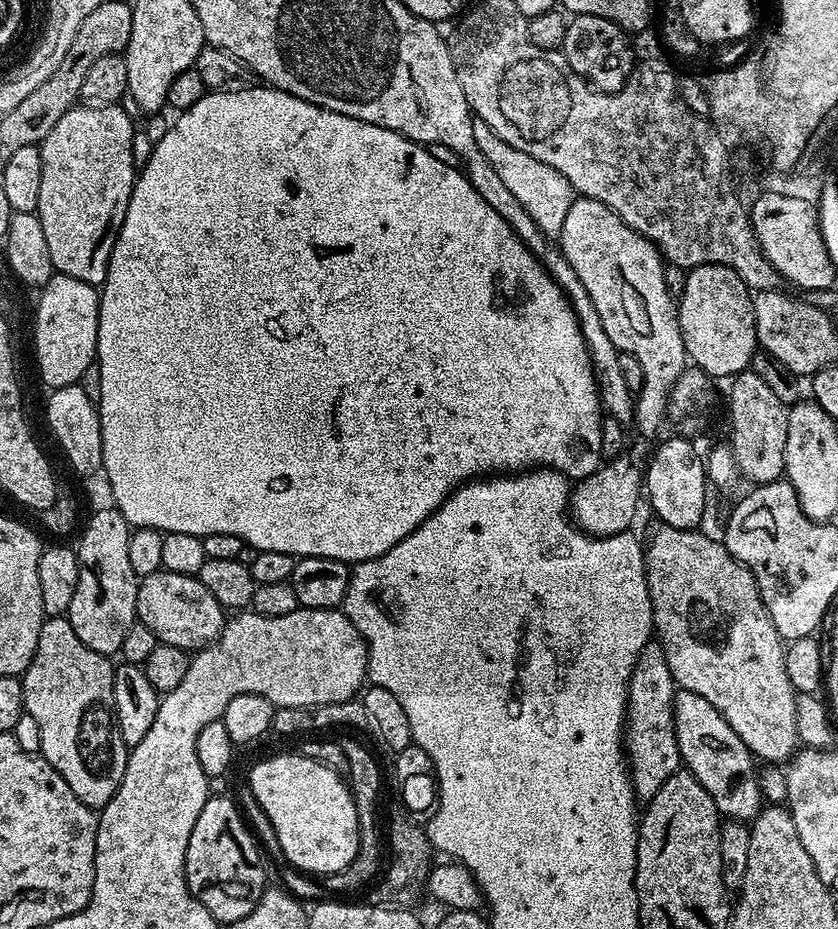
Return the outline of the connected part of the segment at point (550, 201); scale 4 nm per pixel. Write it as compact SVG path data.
M473 119L471 130L478 150L486 158L487 164L494 168L506 190L518 200L519 205L526 210L545 237L557 237L562 223L565 222L566 213L576 198L566 178L554 171L552 167L546 166L545 163L538 162L537 159L530 158L529 155L522 154L521 151L510 147L508 143L502 142L481 120Z

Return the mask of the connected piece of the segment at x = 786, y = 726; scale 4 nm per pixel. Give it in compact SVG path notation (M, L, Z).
M667 526L657 527L657 532L649 538L648 544L644 548L644 573L648 583L648 594L650 596L650 606L652 607L652 626L655 639L660 645L660 649L666 654L666 662L670 666L670 674L674 678L677 689L698 694L698 698L706 698L726 722L730 722L730 730L746 742L746 746L752 752L757 761L769 760L772 764L783 765L792 759L798 748L796 739L796 702L798 694L792 689L790 678L786 678L786 666L784 665L785 645L782 643L780 635L776 632L774 622L770 622L768 611L764 609L763 602L760 601L760 591L756 588L756 580L752 577L749 568L745 568L724 549L723 543L718 540L702 542L699 531L686 528L669 528Z

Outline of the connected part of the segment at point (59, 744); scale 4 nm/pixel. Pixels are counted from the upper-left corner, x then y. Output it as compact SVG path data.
M49 616L38 634L34 658L22 677L24 711L40 727L39 755L50 762L50 766L54 766L62 778L66 778L66 786L70 786L81 802L93 810L105 808L110 798L114 798L128 765L130 748L122 742L114 715L115 673L113 661L98 654L98 650L90 650L90 646L86 646L86 642L74 634L74 626L70 626L64 616Z

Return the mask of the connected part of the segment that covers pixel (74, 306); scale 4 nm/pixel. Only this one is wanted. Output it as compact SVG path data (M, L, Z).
M54 274L44 283L43 288L39 289L38 296L40 296L40 301L36 304L36 364L40 367L40 376L48 383L47 387L49 389L70 386L82 378L86 366L93 364L96 359L96 339L98 338L98 318L100 317L100 293L97 285L78 282L78 278Z

